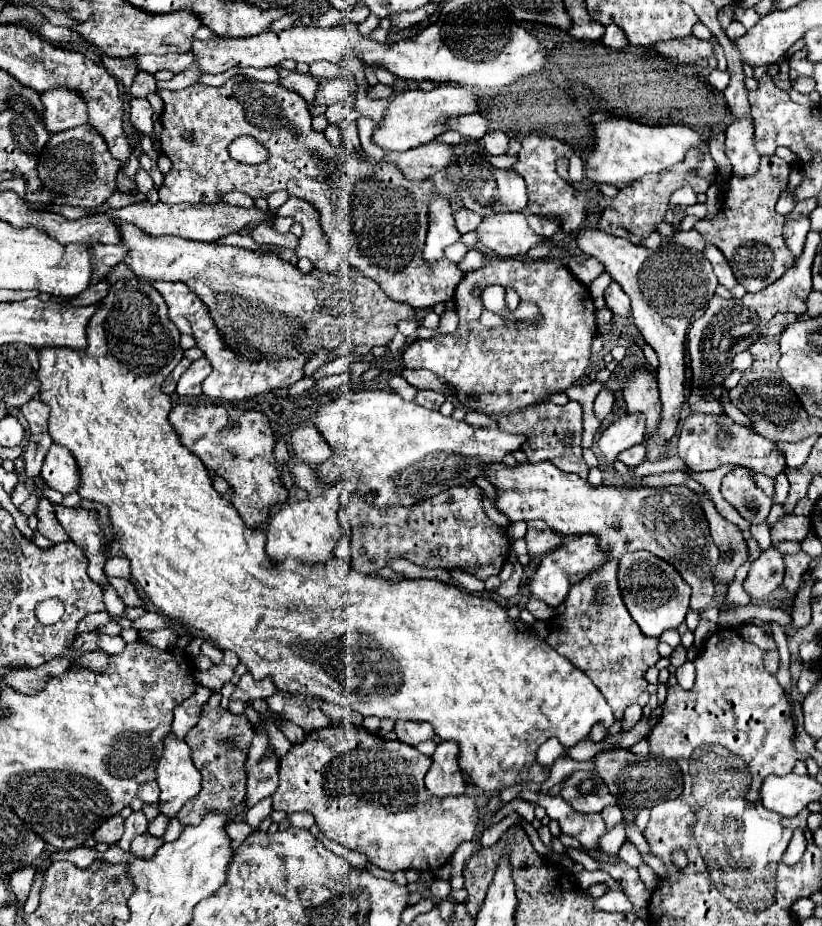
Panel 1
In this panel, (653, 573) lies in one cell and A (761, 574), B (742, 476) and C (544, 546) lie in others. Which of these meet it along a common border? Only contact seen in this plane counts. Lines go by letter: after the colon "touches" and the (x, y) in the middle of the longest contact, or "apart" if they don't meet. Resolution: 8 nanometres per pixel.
A: apart
B: apart
C: apart

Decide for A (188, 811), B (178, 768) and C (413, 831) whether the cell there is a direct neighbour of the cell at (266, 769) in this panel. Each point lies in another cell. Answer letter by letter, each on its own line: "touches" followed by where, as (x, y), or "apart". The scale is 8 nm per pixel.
A: touches (246, 785)
B: apart
C: touches (278, 776)

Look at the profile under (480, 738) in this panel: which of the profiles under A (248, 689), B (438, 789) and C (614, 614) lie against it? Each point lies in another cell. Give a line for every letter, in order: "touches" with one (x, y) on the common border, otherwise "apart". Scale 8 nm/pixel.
A: touches (263, 678)
B: touches (458, 757)
C: touches (585, 673)

